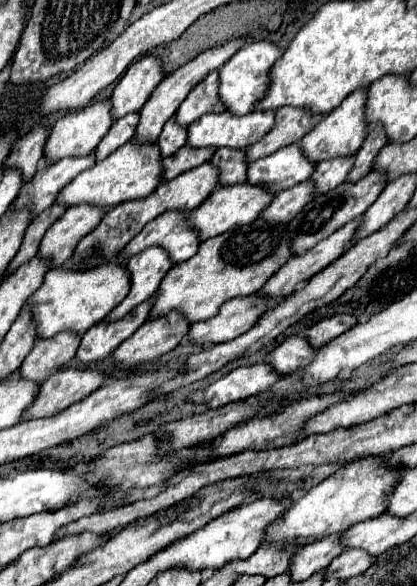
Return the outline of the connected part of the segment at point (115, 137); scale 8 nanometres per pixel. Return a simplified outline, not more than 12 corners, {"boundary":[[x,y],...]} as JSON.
{"boundary":[[138,111],[114,121],[96,147],[96,161],[134,137]]}

